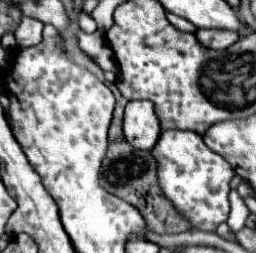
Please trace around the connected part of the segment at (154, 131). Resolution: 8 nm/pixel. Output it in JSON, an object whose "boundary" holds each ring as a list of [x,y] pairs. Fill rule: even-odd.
{"boundary":[[[149,100],[129,102],[125,108],[123,132],[131,146],[151,150],[157,144],[157,138],[161,134],[155,106]]]}

